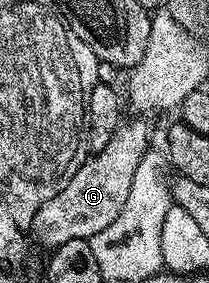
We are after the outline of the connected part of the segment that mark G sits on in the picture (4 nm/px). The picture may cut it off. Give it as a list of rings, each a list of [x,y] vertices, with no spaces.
[[[132,120],[136,121],[121,122],[103,151],[91,154],[66,187],[38,209],[30,231],[46,248],[56,248],[71,239],[90,240],[120,214],[138,163],[151,146],[150,129],[142,122],[145,120]]]

